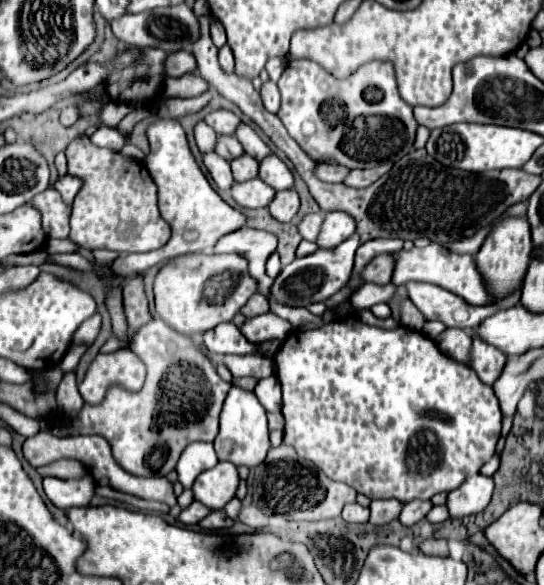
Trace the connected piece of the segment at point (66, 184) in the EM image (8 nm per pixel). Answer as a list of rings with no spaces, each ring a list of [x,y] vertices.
[[[67,174],[63,177],[59,177],[55,182],[54,187],[60,192],[63,200],[72,206],[73,200],[82,184],[83,182],[81,179]]]

